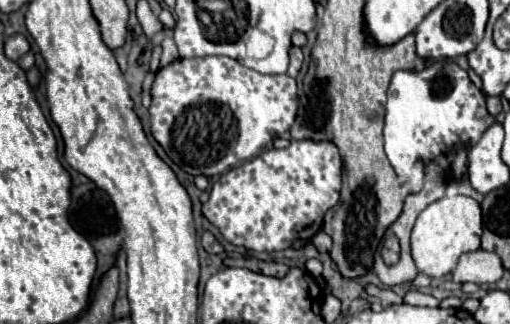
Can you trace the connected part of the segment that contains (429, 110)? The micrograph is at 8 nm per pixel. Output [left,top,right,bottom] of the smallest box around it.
[384,61,494,197]

